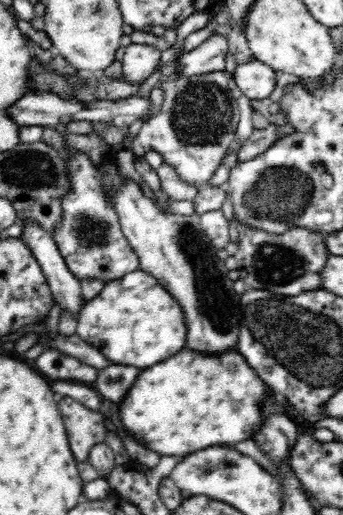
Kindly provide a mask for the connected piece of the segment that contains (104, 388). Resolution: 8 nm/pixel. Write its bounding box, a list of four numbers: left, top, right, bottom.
[93,365,139,403]

